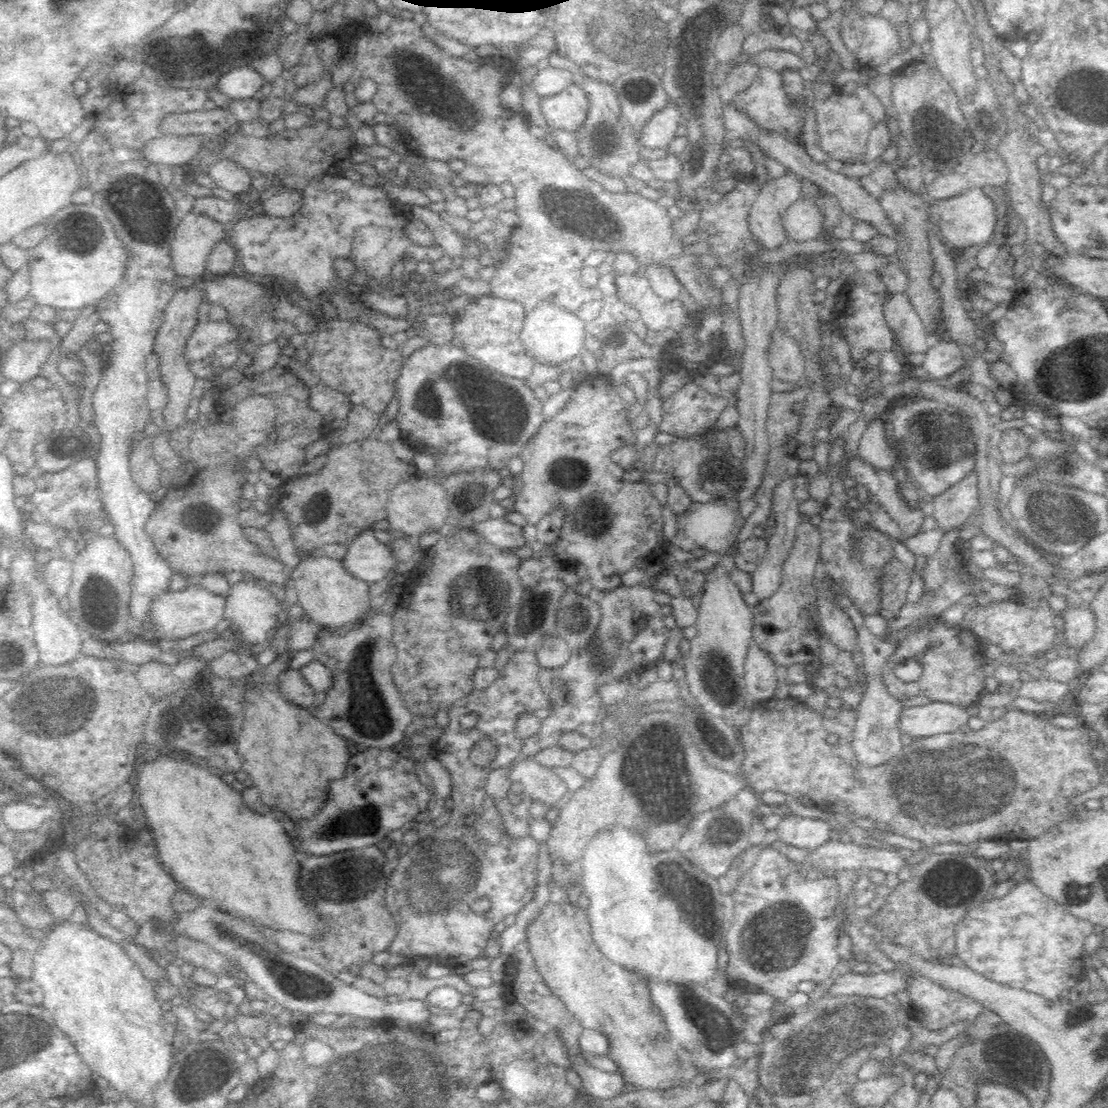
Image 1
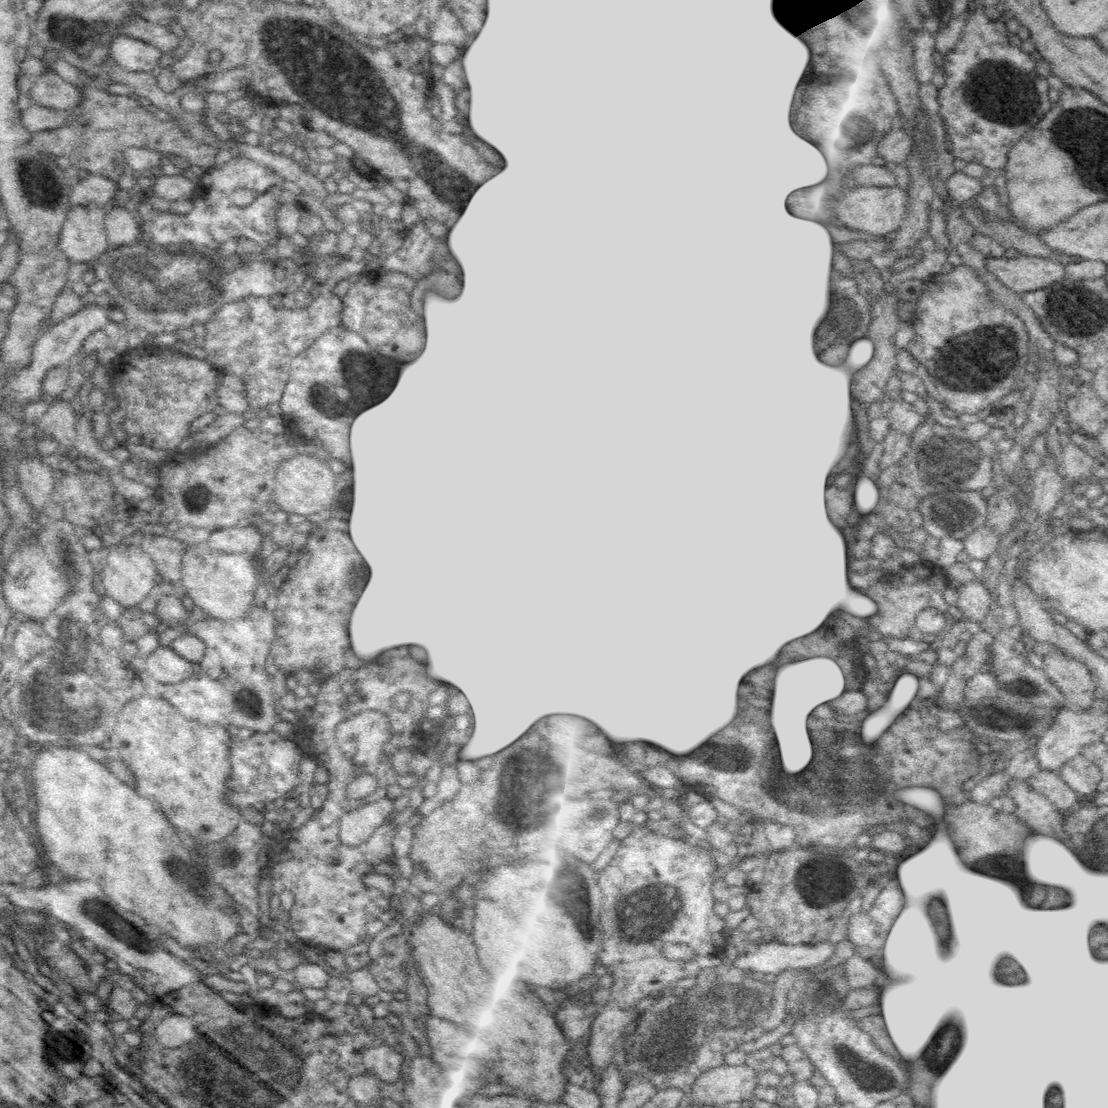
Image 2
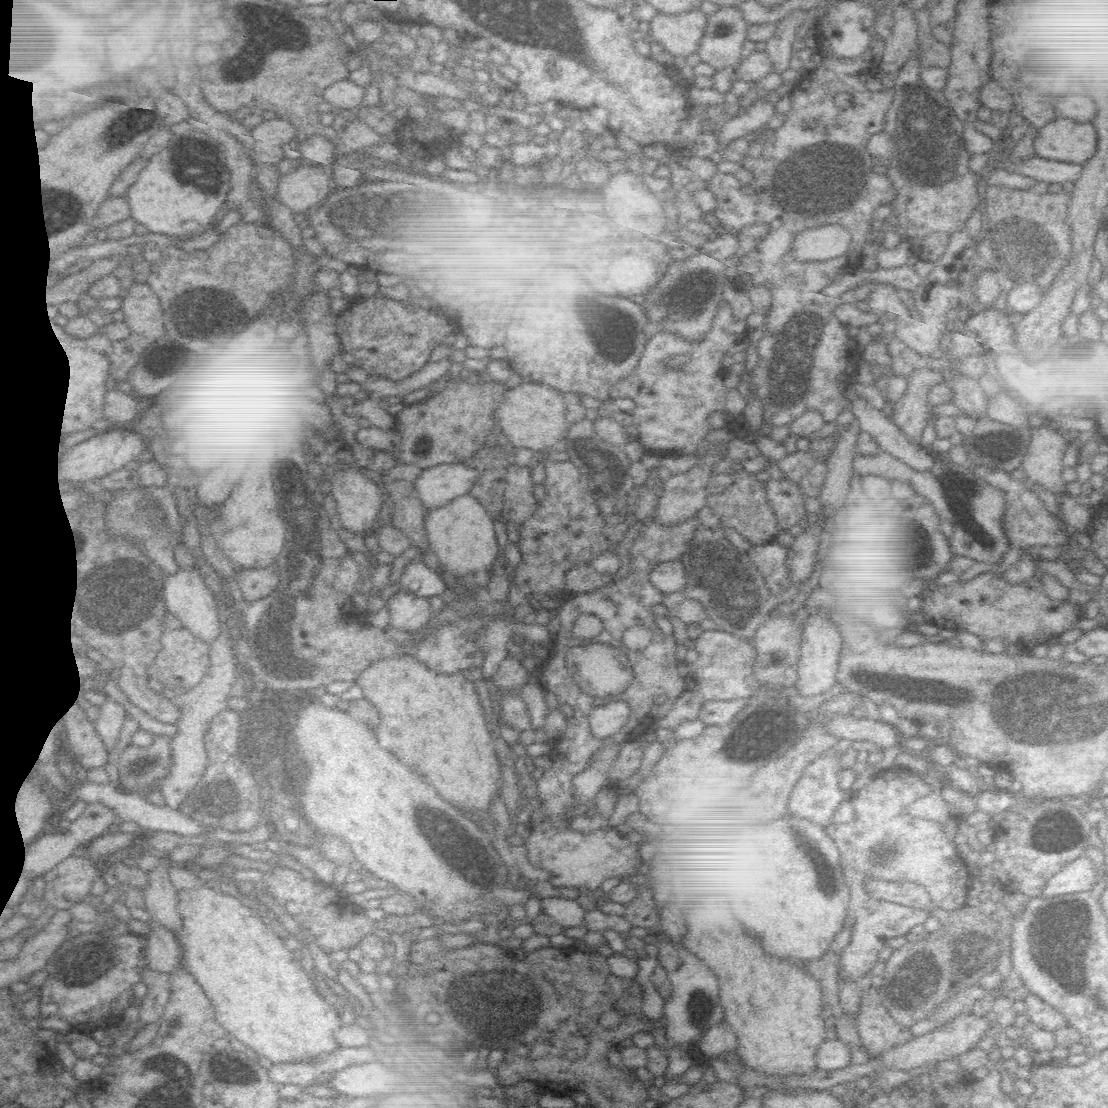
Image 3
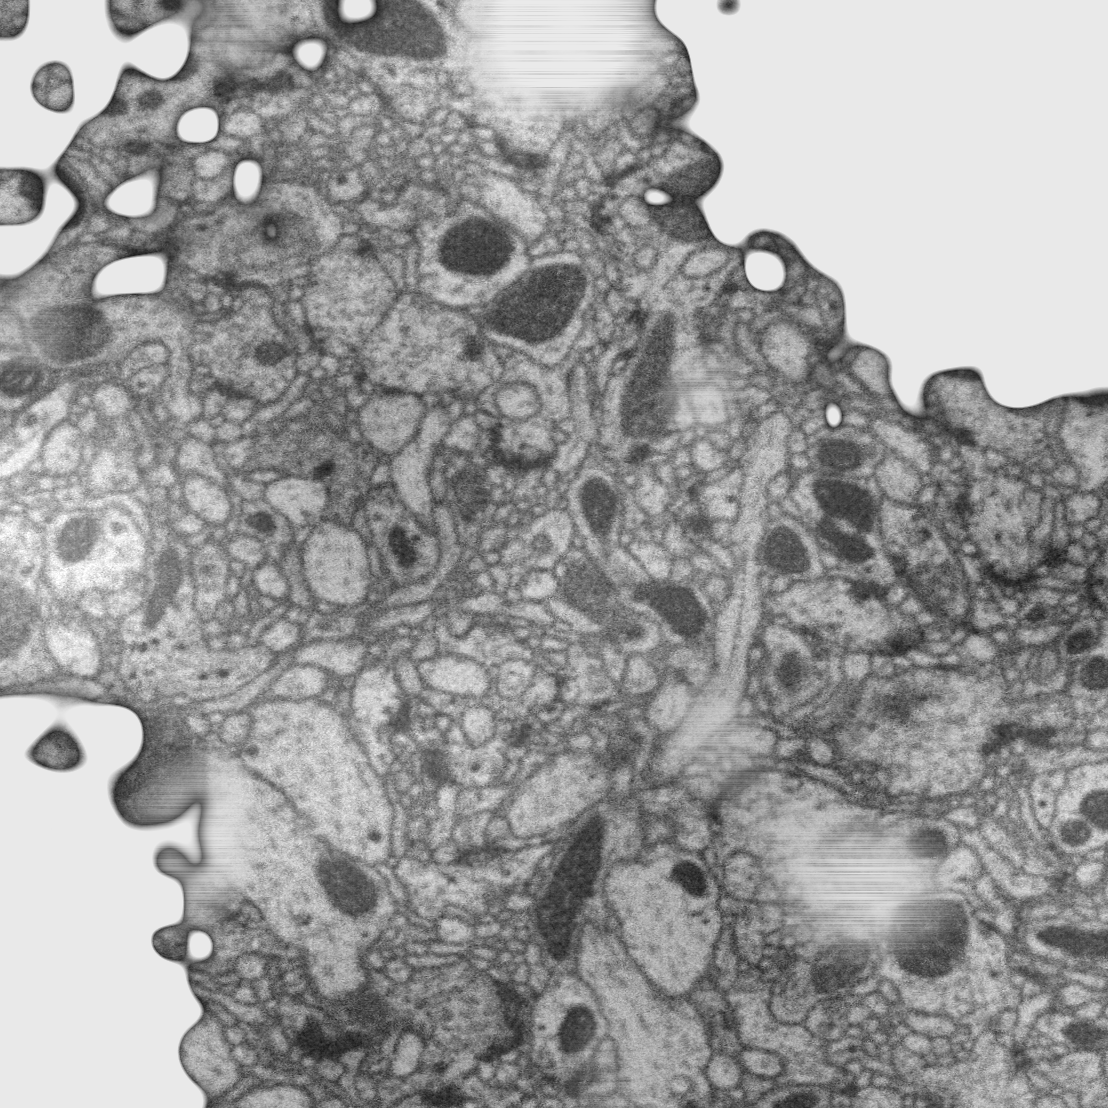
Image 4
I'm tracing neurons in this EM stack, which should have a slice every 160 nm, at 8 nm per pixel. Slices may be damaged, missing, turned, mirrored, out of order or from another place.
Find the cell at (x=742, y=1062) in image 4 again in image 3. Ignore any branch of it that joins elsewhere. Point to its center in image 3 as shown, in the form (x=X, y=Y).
(x=961, y=1035)

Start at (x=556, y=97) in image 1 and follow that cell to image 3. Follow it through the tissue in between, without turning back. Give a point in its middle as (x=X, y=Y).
(x=681, y=36)

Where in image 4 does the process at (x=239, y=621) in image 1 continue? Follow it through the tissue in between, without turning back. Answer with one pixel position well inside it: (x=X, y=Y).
(x=205, y=499)

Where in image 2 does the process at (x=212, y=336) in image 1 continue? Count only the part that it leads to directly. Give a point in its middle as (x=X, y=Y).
(x=53, y=350)

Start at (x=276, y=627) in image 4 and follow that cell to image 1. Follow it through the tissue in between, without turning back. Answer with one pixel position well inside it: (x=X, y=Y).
(x=293, y=688)

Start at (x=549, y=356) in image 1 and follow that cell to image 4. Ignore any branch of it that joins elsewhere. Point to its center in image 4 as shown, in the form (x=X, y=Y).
(x=504, y=198)

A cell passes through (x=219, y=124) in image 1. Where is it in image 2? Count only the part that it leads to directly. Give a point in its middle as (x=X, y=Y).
(x=50, y=92)

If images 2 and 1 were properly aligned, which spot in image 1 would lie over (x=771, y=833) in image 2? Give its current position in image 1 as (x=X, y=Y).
(x=898, y=853)

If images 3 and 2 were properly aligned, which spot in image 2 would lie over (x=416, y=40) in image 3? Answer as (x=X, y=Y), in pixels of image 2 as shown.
(x=231, y=116)

